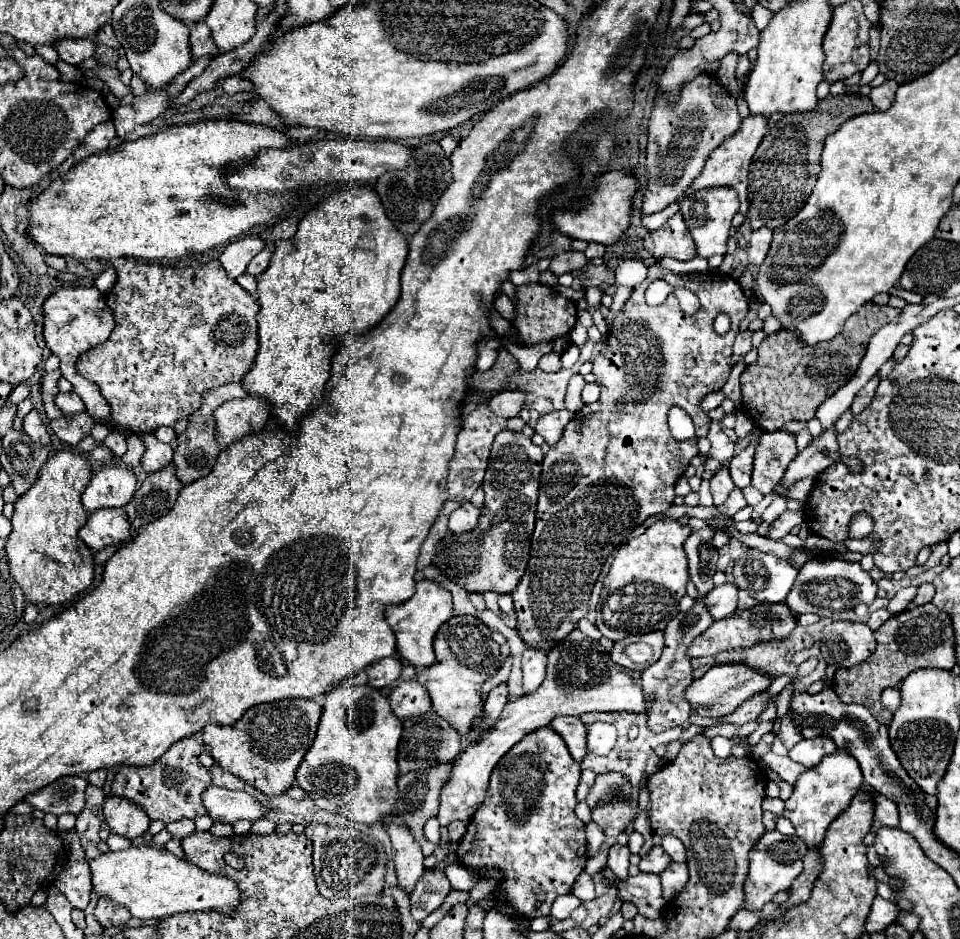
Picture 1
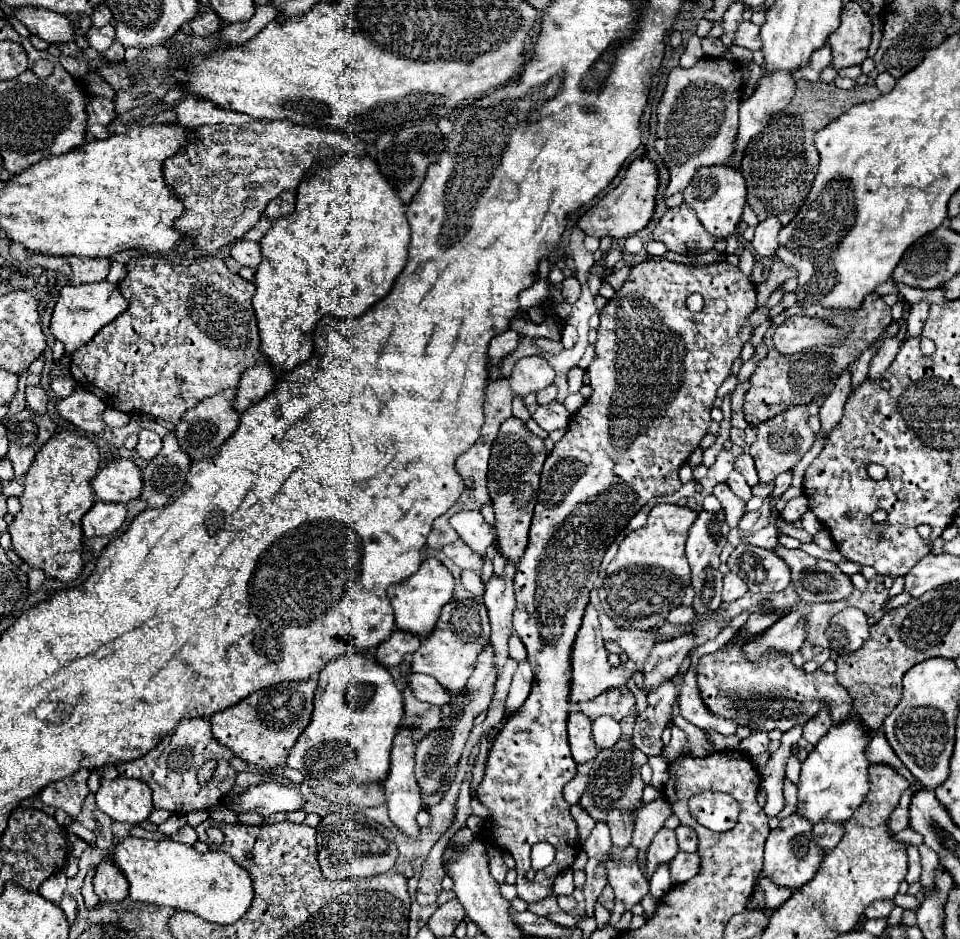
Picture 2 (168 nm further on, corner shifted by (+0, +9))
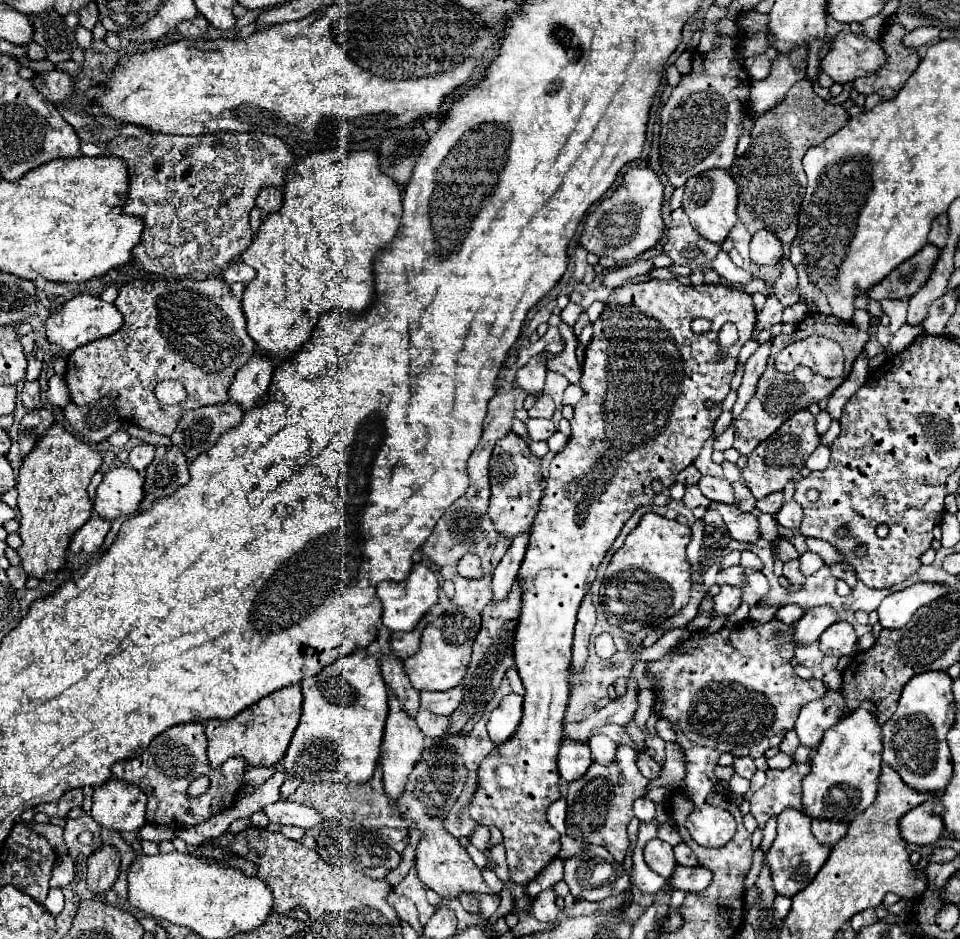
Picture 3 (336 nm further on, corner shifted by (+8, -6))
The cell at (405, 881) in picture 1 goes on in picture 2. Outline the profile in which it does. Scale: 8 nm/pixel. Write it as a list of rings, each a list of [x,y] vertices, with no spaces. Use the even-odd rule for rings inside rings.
[[[400,726],[398,734],[394,738],[394,744],[392,744],[392,752],[390,752],[390,770],[384,780],[384,794],[388,800],[386,804],[388,804],[390,818],[396,824],[396,828],[400,828],[406,836],[418,838],[420,828],[416,824],[416,814],[422,810],[422,800],[420,800],[420,786],[414,776],[414,750],[416,750],[416,744],[414,744],[410,728]]]

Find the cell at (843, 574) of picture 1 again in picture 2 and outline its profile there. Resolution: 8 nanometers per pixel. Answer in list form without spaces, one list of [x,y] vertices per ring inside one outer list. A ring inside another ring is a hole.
[[[778,544],[772,550],[792,570],[792,584],[804,602],[836,602],[852,592],[852,582],[832,562],[808,556],[804,550],[788,550]]]

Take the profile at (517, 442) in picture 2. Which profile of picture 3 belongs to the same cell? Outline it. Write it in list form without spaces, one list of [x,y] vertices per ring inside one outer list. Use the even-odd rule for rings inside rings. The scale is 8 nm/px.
[[[508,433],[502,437],[492,453],[490,459],[490,505],[488,505],[488,515],[494,523],[494,529],[504,535],[506,539],[514,539],[516,535],[528,533],[530,525],[534,521],[534,515],[538,511],[538,501],[542,495],[542,485],[544,477],[540,471],[540,459],[534,457],[528,449],[528,443],[514,435]]]

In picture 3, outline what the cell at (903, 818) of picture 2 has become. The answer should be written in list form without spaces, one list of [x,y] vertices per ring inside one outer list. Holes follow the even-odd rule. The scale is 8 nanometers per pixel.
[[[930,797],[922,805],[910,809],[906,815],[900,819],[900,835],[906,843],[916,843],[916,845],[930,845],[934,843],[942,831],[942,819],[932,813],[932,805],[936,803],[936,797]]]

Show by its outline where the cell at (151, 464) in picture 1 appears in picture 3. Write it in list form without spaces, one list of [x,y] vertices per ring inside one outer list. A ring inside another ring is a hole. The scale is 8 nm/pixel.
[[[142,443],[138,447],[134,447],[130,451],[130,457],[128,457],[128,463],[130,467],[134,467],[138,473],[144,473],[144,469],[148,467],[148,463],[154,459],[154,447],[148,445],[148,443]]]

